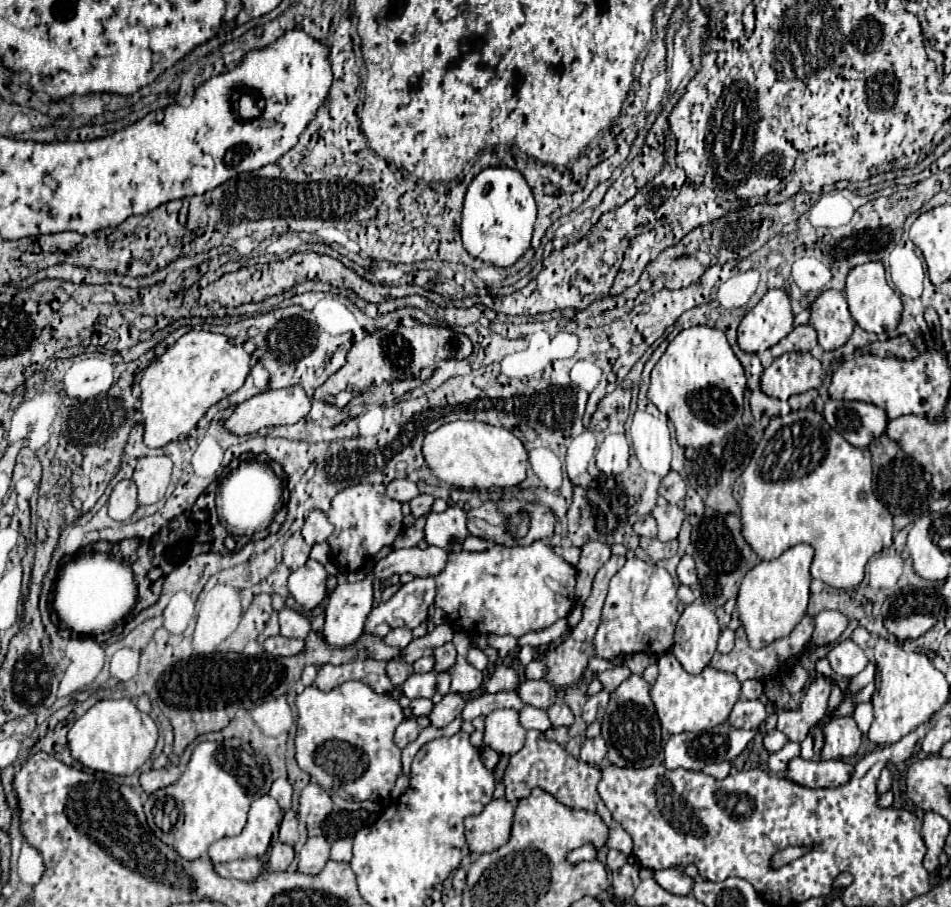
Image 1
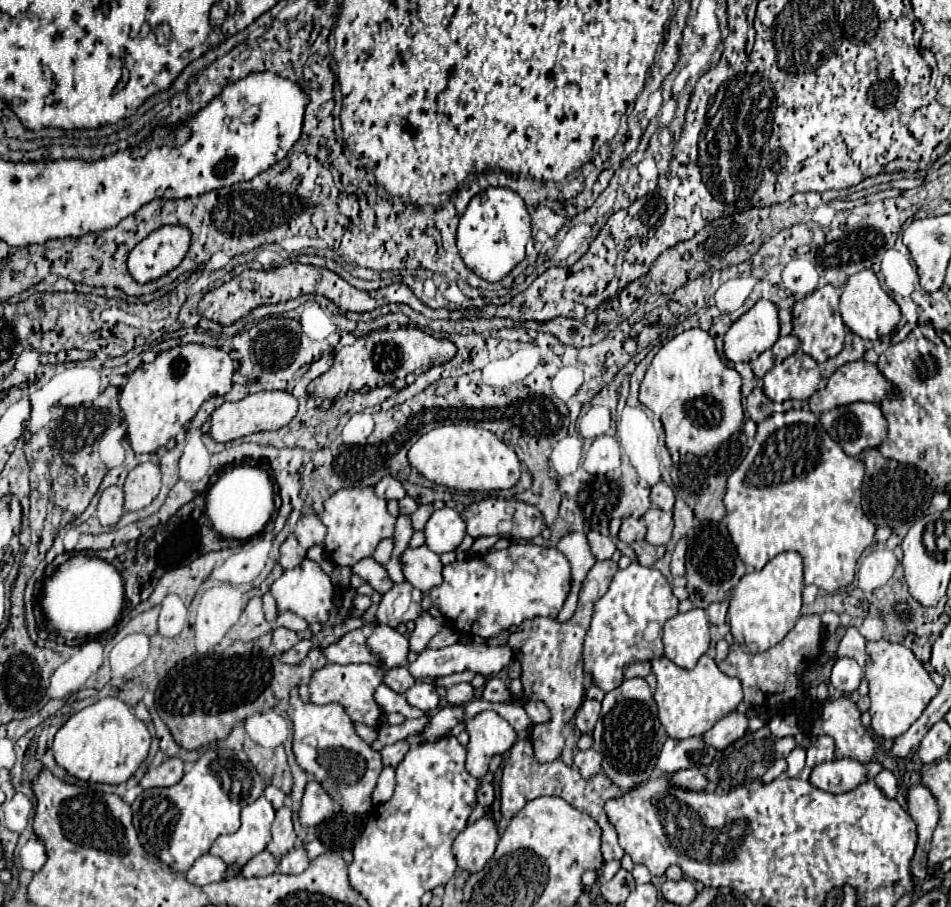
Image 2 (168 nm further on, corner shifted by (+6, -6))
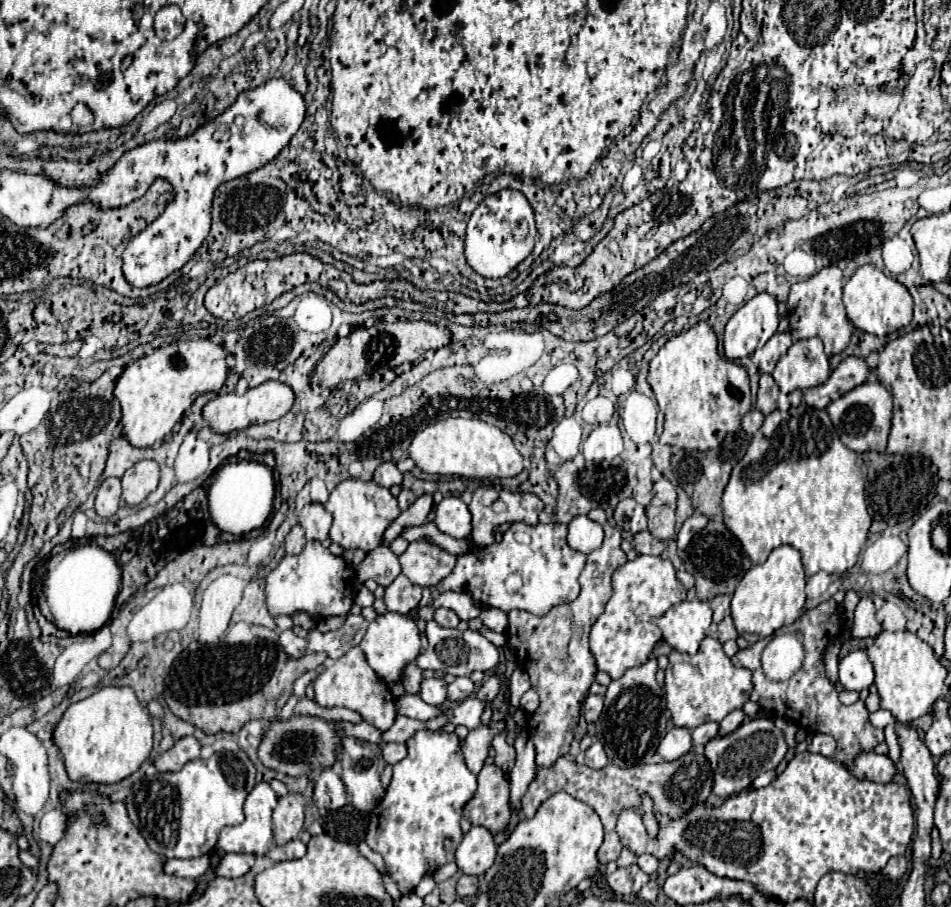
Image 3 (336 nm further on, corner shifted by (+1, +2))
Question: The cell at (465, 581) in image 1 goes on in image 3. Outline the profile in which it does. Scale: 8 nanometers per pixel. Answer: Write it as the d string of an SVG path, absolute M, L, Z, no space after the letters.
M512 523L510 529L504 533L504 539L500 543L492 543L488 547L482 547L478 551L470 551L462 557L458 557L458 563L444 581L440 581L436 587L440 593L444 591L468 591L474 601L502 609L508 613L510 609L524 609L534 615L546 615L552 607L570 603L580 593L578 577L586 565L586 555L580 551L574 551L566 543L568 525L566 523L538 523L538 525L524 525L524 523Z

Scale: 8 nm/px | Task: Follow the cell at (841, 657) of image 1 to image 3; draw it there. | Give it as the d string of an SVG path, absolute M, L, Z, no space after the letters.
M852 651L840 661L840 683L846 691L858 693L874 683L874 669L866 651Z

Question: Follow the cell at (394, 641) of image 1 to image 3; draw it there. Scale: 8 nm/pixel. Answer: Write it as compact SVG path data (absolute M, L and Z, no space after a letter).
M384 613L378 615L370 625L368 631L364 635L364 639L360 641L360 647L364 651L364 657L368 661L368 665L386 681L386 683L398 683L402 679L402 671L406 669L408 663L412 663L422 647L420 641L420 631L416 627L416 623L400 613Z

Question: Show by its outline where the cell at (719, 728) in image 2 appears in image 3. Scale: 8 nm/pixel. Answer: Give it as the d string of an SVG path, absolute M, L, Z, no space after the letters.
M702 723L696 729L692 729L692 745L706 745L710 739L718 735L718 723Z

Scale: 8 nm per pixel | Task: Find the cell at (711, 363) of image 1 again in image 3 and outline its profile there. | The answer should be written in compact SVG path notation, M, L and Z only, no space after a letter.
M704 321L688 331L668 339L650 361L648 383L664 413L664 431L660 443L676 445L688 451L706 451L719 447L728 433L740 429L742 417L752 409L750 381L742 365L736 365L718 353L718 339Z

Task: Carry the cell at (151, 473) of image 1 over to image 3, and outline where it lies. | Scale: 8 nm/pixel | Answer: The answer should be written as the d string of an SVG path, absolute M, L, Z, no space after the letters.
M152 459L138 461L122 475L122 501L124 505L138 505L142 503L156 487L160 479L158 463Z

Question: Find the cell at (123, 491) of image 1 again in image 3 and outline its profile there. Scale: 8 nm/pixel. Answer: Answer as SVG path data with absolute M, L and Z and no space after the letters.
M110 477L110 479L104 479L98 493L96 493L96 513L102 517L102 519L108 519L112 517L118 507L120 507L120 493L122 493L122 485L120 485L120 479L116 477Z

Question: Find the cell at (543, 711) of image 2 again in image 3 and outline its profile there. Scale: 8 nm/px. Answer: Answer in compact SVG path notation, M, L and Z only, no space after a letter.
M528 689L524 695L522 695L522 699L520 699L520 709L522 711L526 711L526 713L534 713L536 711L536 707L538 707L538 695L536 695L536 691L534 689Z

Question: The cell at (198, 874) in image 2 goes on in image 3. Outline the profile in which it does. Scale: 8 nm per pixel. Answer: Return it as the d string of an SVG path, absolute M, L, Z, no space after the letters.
M202 855L196 859L166 859L164 861L164 873L172 873L176 877L190 877L198 879L200 875L206 873L210 867L210 857Z

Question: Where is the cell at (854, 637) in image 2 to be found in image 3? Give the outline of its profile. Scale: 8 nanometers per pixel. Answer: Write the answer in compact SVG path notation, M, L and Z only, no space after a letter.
M862 597L856 611L854 611L854 627L852 627L852 637L866 639L866 637L876 637L882 631L878 619L876 619L876 607L870 597Z

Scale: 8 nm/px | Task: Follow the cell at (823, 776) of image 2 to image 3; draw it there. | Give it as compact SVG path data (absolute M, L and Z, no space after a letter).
M874 751L864 753L856 759L854 765L850 765L852 775L856 775L858 779L870 779L876 783L888 783L892 781L894 773L896 773L896 765L888 755L878 755Z

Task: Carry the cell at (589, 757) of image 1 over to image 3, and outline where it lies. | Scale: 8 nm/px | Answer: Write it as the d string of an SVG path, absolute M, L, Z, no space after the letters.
M594 741L592 747L586 751L586 765L592 769L602 769L606 767L606 763L608 763L608 757L604 753L604 745L600 741Z

